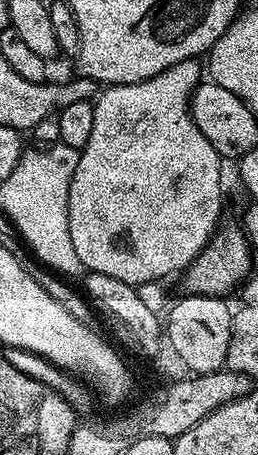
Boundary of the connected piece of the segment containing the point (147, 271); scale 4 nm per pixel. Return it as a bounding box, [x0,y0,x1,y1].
[69,59,223,285]

